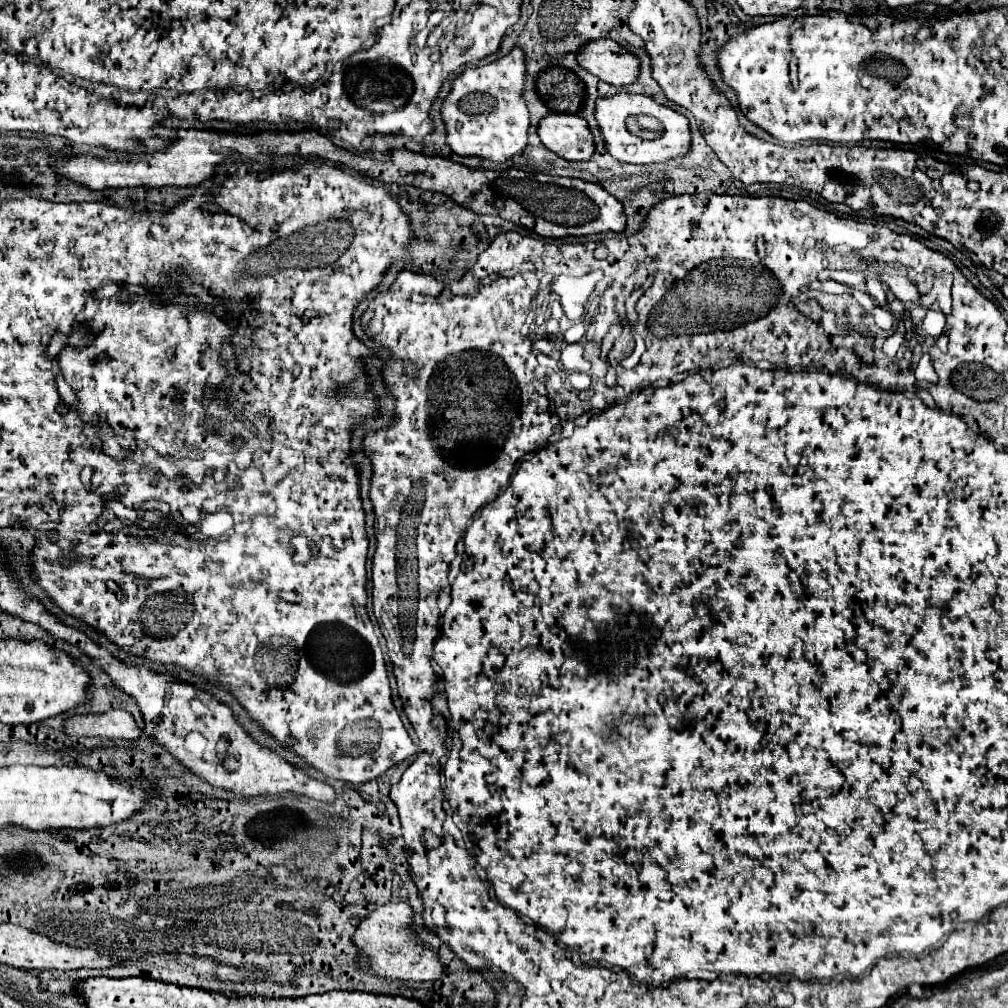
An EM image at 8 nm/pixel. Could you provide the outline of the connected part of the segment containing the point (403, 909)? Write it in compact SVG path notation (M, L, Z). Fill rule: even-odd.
M389 902L379 906L367 918L363 918L351 936L353 946L357 948L357 962L363 968L369 968L379 978L385 980L405 980L405 982L425 982L435 980L441 974L441 964L435 952L427 950L409 934L411 908L405 902Z

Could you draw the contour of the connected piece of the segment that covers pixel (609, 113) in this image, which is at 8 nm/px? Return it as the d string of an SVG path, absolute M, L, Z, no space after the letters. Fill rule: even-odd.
M613 94L609 98L599 98L597 102L597 110L595 110L595 118L599 122L599 128L605 136L605 142L607 142L607 150L613 158L621 160L621 162L629 162L629 164L659 164L659 162L667 162L667 160L673 160L673 158L685 158L685 154L689 152L691 148L691 130L689 130L689 120L671 110L669 106L663 106L663 104L657 104L653 98L649 96L643 96L643 94ZM635 114L649 114L649 116L655 116L657 120L663 122L663 128L665 128L665 134L657 140L641 140L639 136L633 136L627 126L625 126L625 120L629 116L635 116Z

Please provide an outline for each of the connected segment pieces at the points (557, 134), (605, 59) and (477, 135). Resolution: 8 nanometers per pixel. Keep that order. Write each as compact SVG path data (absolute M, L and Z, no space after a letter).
M549 114L539 124L539 138L551 152L571 162L589 160L595 152L587 122L575 114Z
M601 38L583 46L583 50L579 50L579 64L617 88L635 84L641 66L635 54L611 38Z
M519 46L511 50L511 54L485 64L481 68L467 68L459 78L455 78L451 94L445 98L445 104L441 108L443 120L447 124L447 144L451 150L459 156L479 156L491 162L507 162L515 154L521 154L527 148L527 130L531 126L527 102L523 98L523 86L525 86L525 74L527 74L527 58Z

